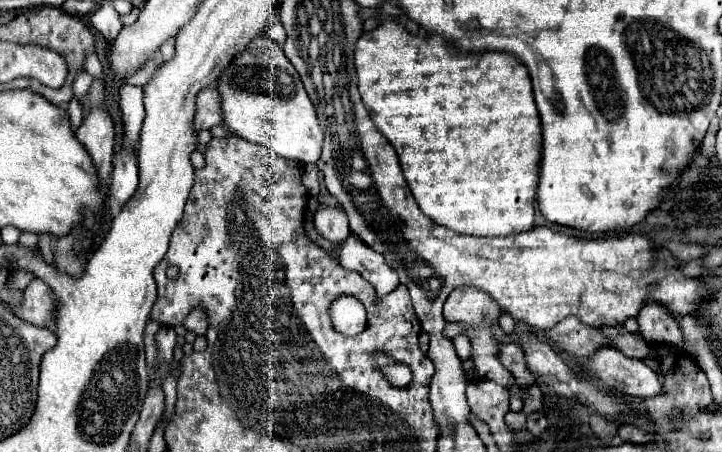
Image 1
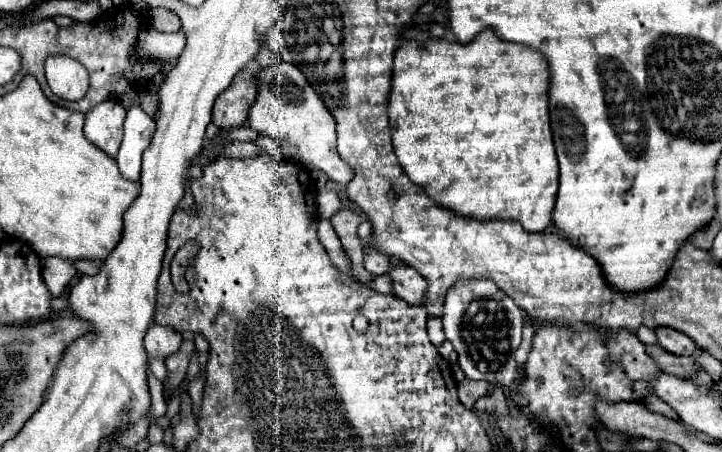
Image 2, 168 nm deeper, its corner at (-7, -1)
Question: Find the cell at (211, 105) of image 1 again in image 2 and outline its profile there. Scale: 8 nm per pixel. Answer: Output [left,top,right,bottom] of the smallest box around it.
[213,71,257,129]

